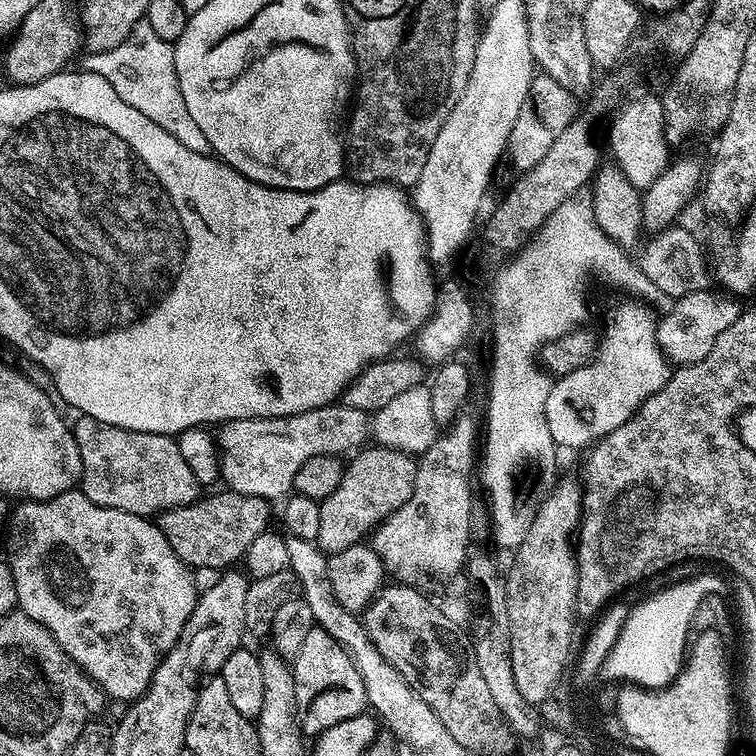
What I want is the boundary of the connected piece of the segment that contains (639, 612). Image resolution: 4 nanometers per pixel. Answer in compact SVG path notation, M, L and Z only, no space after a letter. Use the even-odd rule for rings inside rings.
M696 576L693 580L684 578L631 609L614 648L600 670L599 679L606 682L610 676L628 676L647 684L668 687L684 666L690 647L688 631L692 628L696 611L705 603L705 592L720 592L724 583L721 577L716 576Z

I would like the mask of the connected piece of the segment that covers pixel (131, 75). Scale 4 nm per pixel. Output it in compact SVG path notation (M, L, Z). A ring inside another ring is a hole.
M133 34L125 44L120 44L109 52L93 52L85 55L83 71L102 74L110 86L114 86L114 94L126 102L126 106L134 106L141 114L146 114L150 122L158 122L166 134L178 138L186 150L203 156L213 155L210 142L206 142L206 134L198 130L194 118L190 118L190 110L186 110L186 101L182 99L182 90L178 86L178 74L174 66L175 47L171 43L159 40L151 34Z

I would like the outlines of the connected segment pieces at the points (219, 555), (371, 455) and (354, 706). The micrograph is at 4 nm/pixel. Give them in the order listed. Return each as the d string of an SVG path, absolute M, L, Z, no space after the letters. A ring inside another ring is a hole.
M223 491L217 496L198 498L193 504L159 513L158 523L162 534L166 534L166 542L170 542L174 554L193 570L200 567L231 569L235 560L243 561L250 542L254 542L258 534L269 531L268 519L272 516L269 501L250 494Z
M365 446L359 449L345 463L344 477L338 484L338 490L334 490L330 498L320 501L322 519L316 543L322 551L331 554L346 550L375 532L385 518L394 514L394 510L398 510L398 506L414 494L417 463L415 455L393 448Z
M314 627L303 640L302 650L290 661L294 674L294 694L296 695L296 715L301 732L305 737L316 738L321 732L346 718L354 718L365 711L368 699L362 674L350 662L350 658L340 644L326 634L326 630Z

